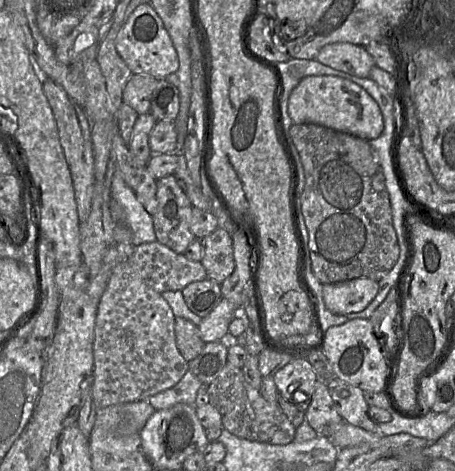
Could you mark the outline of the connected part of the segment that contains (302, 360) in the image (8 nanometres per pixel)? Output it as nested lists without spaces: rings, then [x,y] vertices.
[[[306,357],[294,358],[290,363],[273,375],[278,392],[292,402],[293,392],[301,390],[307,399],[301,403],[294,403],[300,410],[306,411],[315,391],[318,376]]]

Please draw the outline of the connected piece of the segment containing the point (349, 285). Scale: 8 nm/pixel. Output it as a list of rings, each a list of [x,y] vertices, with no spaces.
[[[369,278],[323,285],[323,300],[329,311],[346,315],[364,310],[375,298],[379,284]]]

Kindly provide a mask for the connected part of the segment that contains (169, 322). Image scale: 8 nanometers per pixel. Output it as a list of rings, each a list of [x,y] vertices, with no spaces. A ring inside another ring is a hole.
[[[128,261],[112,270],[101,297],[94,338],[93,401],[96,411],[101,408],[147,400],[175,386],[189,370],[175,339],[175,316],[162,294],[150,288],[132,269]]]

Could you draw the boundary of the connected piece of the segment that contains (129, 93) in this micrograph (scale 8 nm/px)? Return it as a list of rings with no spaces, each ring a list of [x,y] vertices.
[[[132,74],[123,91],[123,102],[138,115],[148,113],[153,93],[160,80],[147,74]]]

